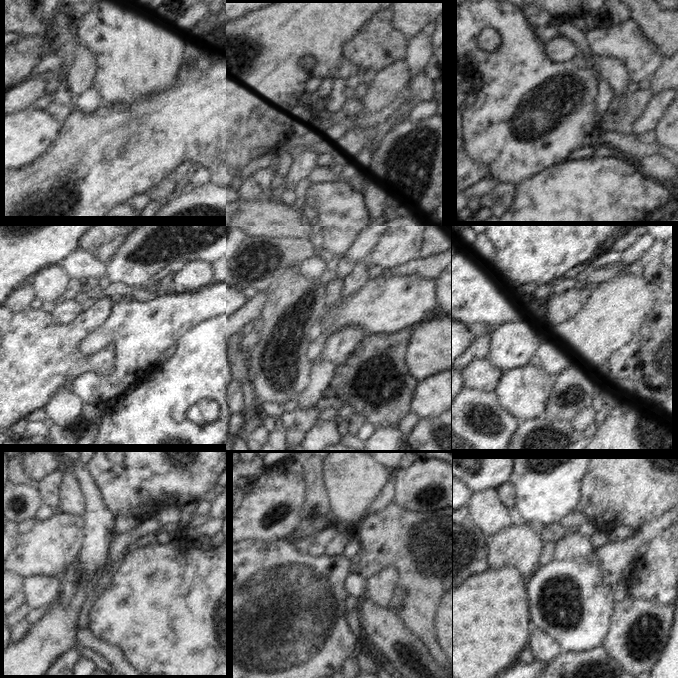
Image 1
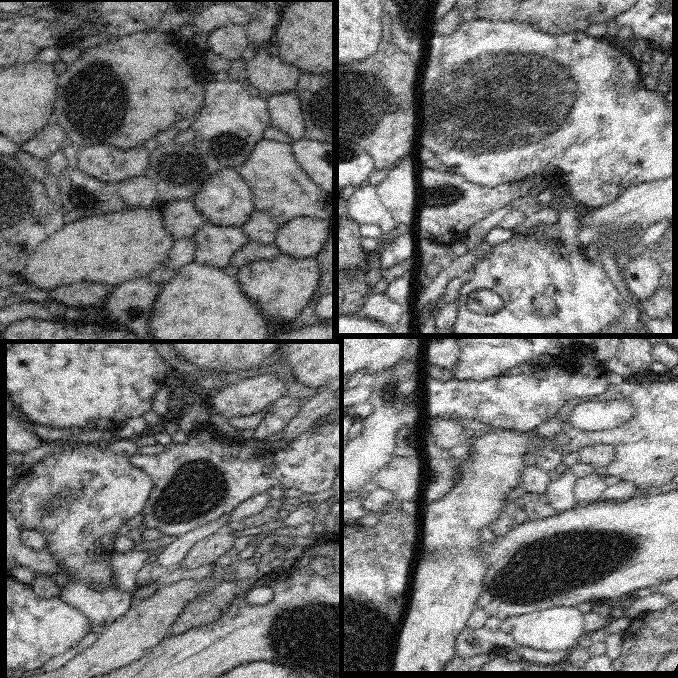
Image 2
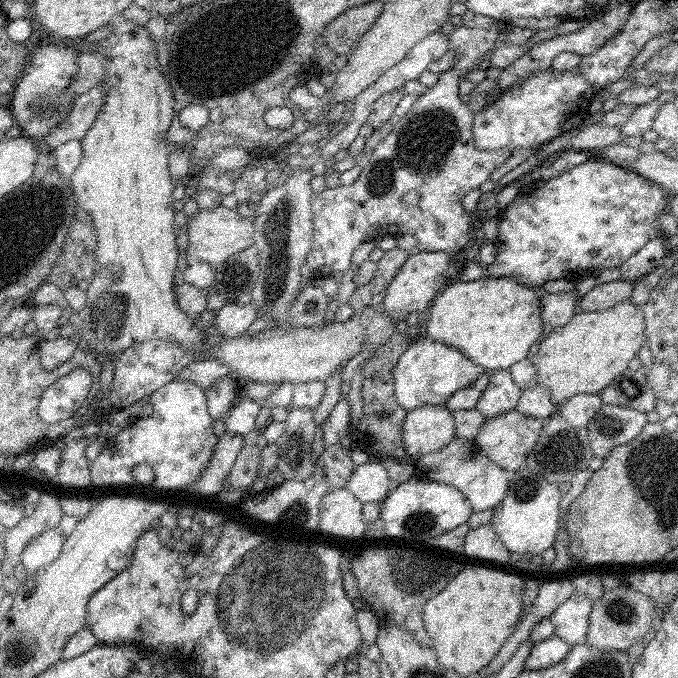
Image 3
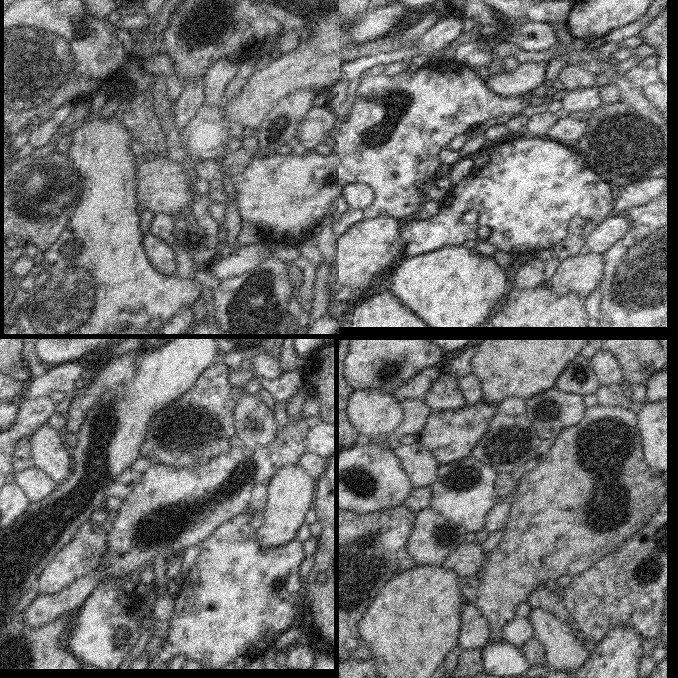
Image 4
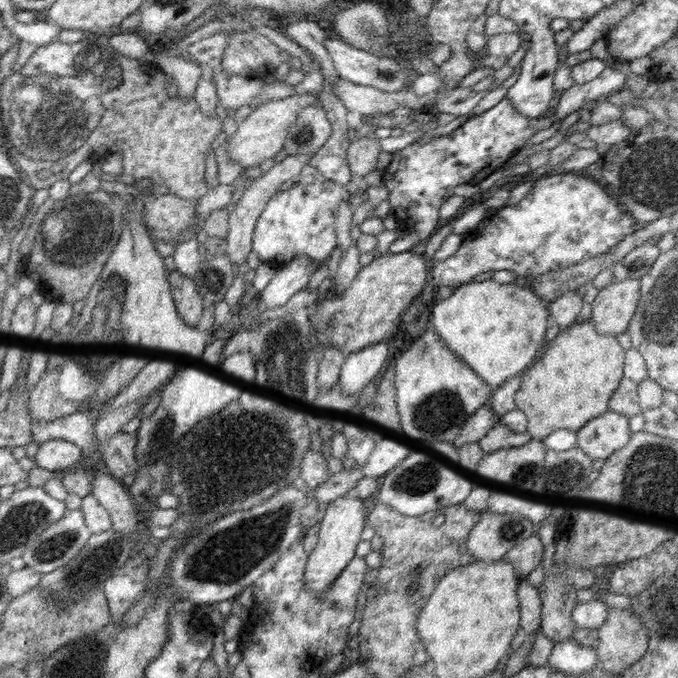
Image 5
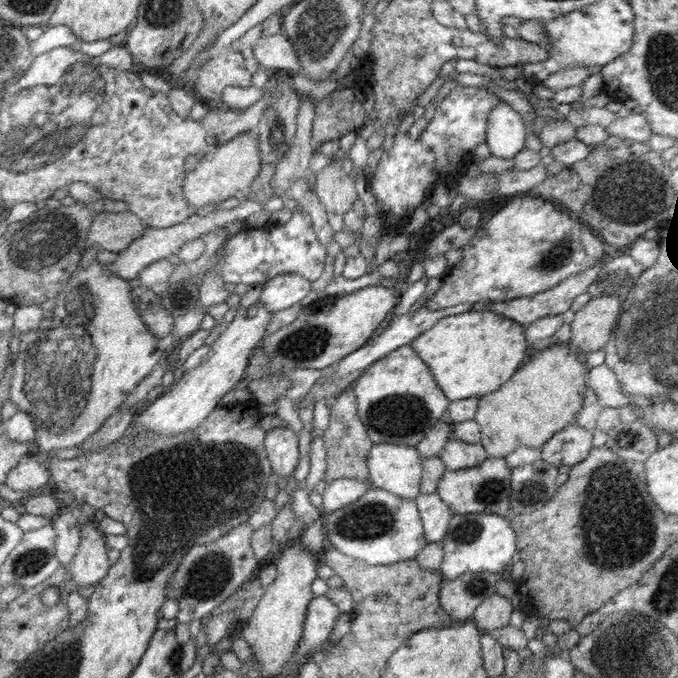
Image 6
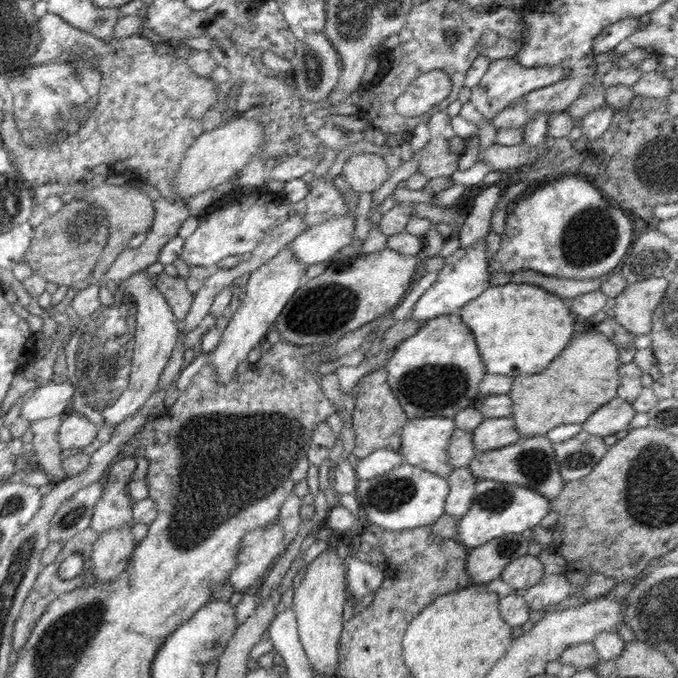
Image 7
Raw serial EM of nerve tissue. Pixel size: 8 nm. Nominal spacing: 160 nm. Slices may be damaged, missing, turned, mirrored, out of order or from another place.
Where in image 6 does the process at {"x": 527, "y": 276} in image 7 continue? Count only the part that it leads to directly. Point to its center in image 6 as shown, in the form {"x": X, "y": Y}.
{"x": 555, "y": 301}

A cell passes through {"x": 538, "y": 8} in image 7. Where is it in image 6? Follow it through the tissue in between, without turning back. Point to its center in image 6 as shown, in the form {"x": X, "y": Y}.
{"x": 587, "y": 38}

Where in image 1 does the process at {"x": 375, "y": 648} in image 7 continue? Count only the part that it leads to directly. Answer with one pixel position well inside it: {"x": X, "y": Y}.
{"x": 433, "y": 551}

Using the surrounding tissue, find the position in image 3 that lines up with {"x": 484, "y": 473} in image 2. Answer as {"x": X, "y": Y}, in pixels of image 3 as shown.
{"x": 142, "y": 281}

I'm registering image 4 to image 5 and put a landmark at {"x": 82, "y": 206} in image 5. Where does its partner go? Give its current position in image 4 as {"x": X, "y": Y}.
{"x": 53, "y": 163}

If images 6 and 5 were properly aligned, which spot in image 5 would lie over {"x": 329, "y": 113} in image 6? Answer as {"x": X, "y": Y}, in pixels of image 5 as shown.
{"x": 364, "y": 110}

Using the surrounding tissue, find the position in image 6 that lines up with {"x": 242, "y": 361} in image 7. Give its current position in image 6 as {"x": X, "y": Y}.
{"x": 218, "y": 388}

